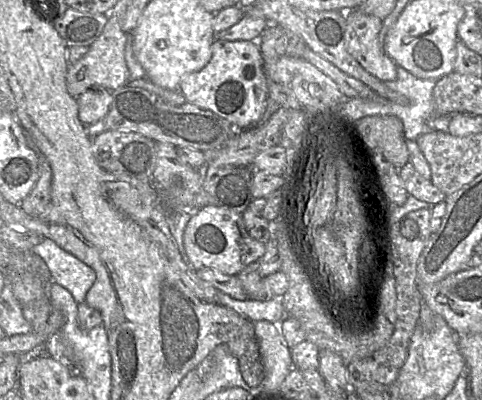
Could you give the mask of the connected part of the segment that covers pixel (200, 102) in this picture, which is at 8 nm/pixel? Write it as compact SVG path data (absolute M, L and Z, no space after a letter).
M214 40L210 61L201 70L183 75L179 90L187 102L223 117L237 130L255 127L261 123L268 98L264 59L258 42Z

